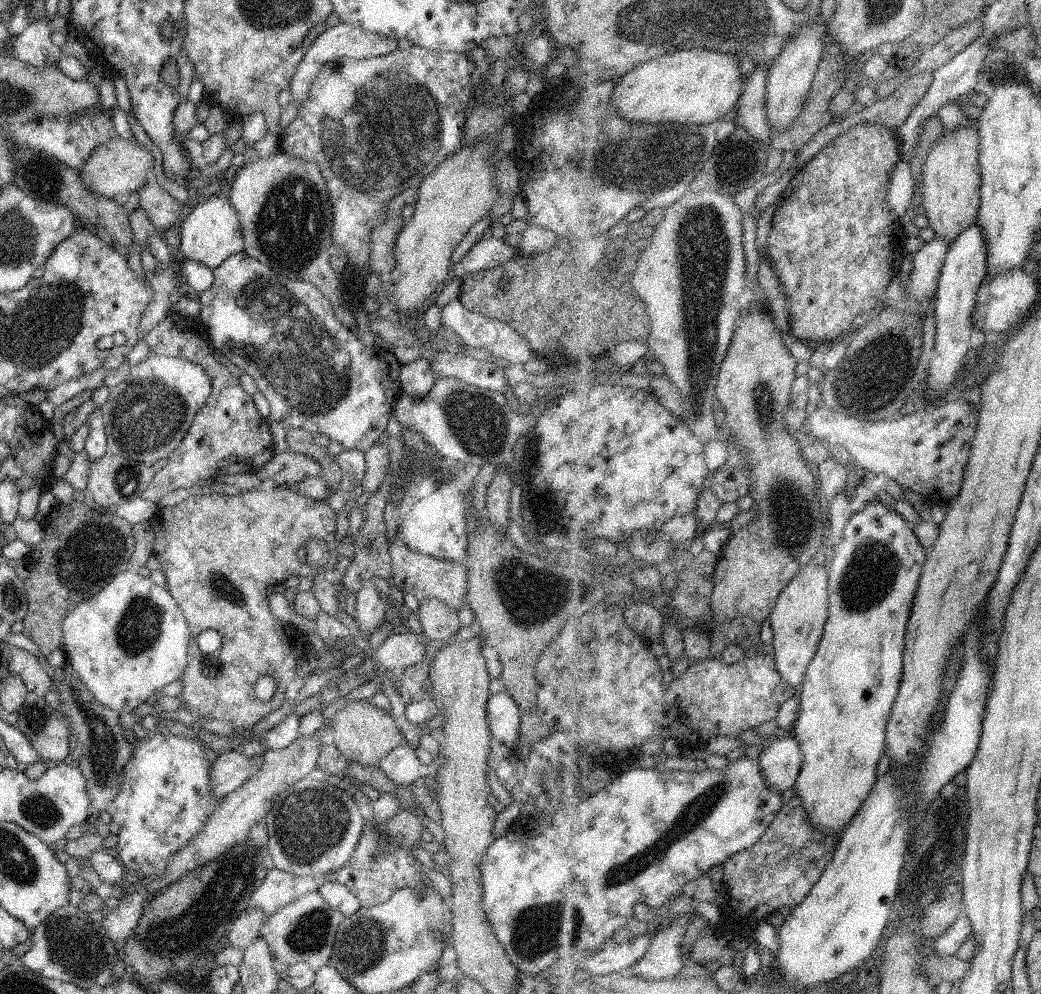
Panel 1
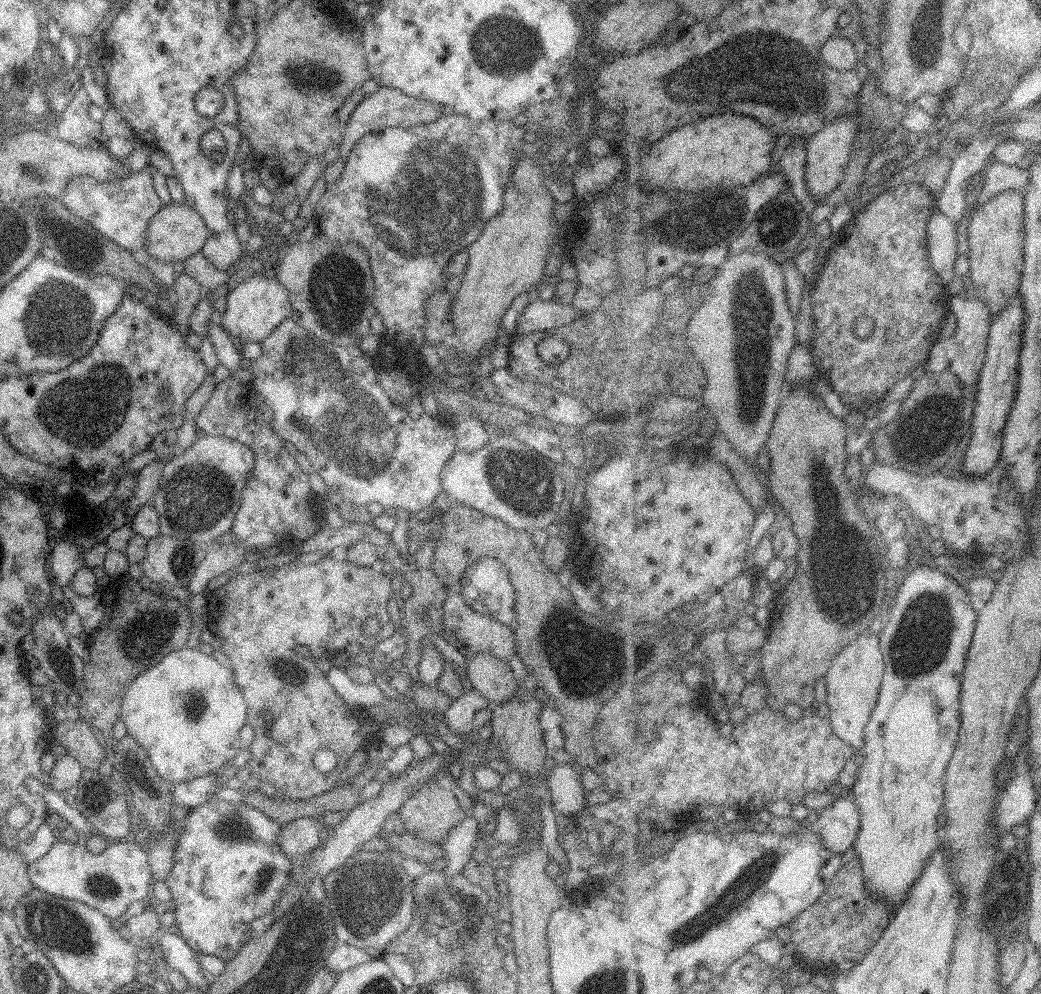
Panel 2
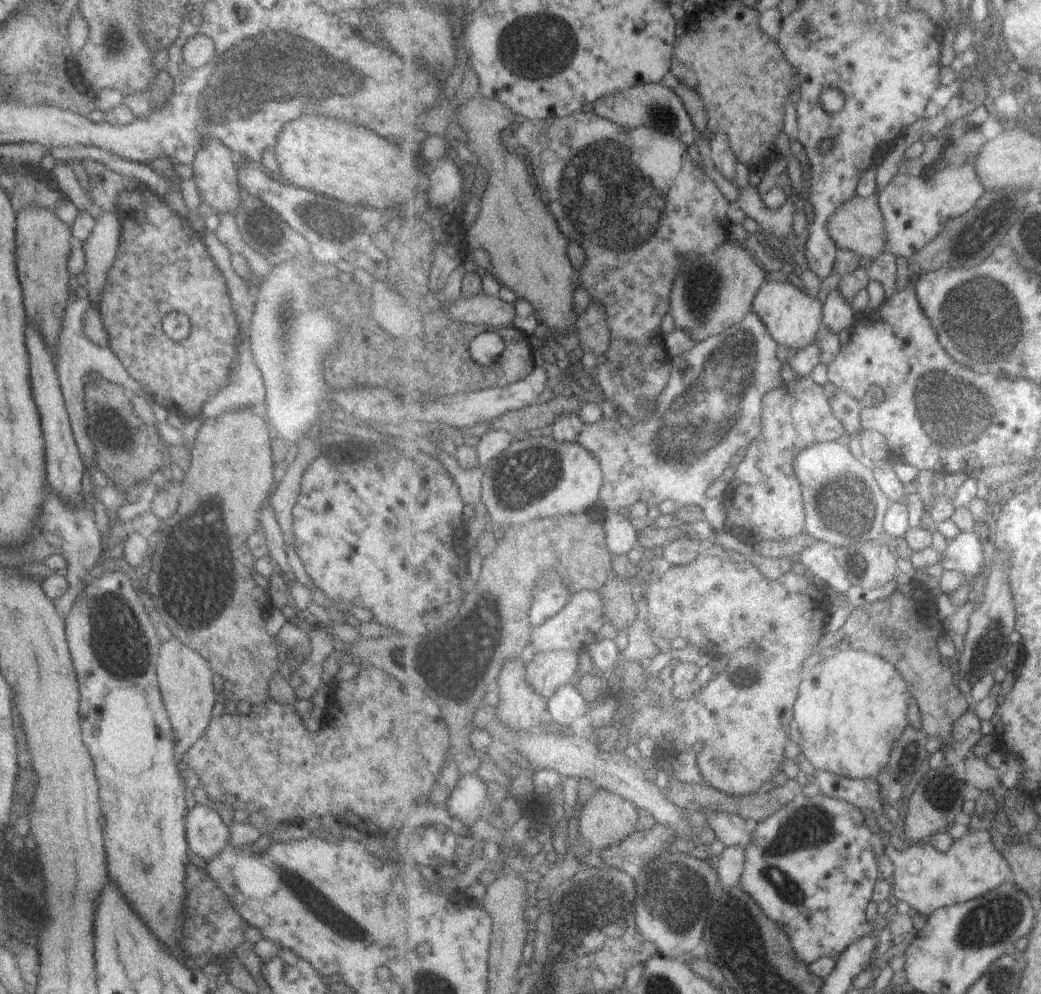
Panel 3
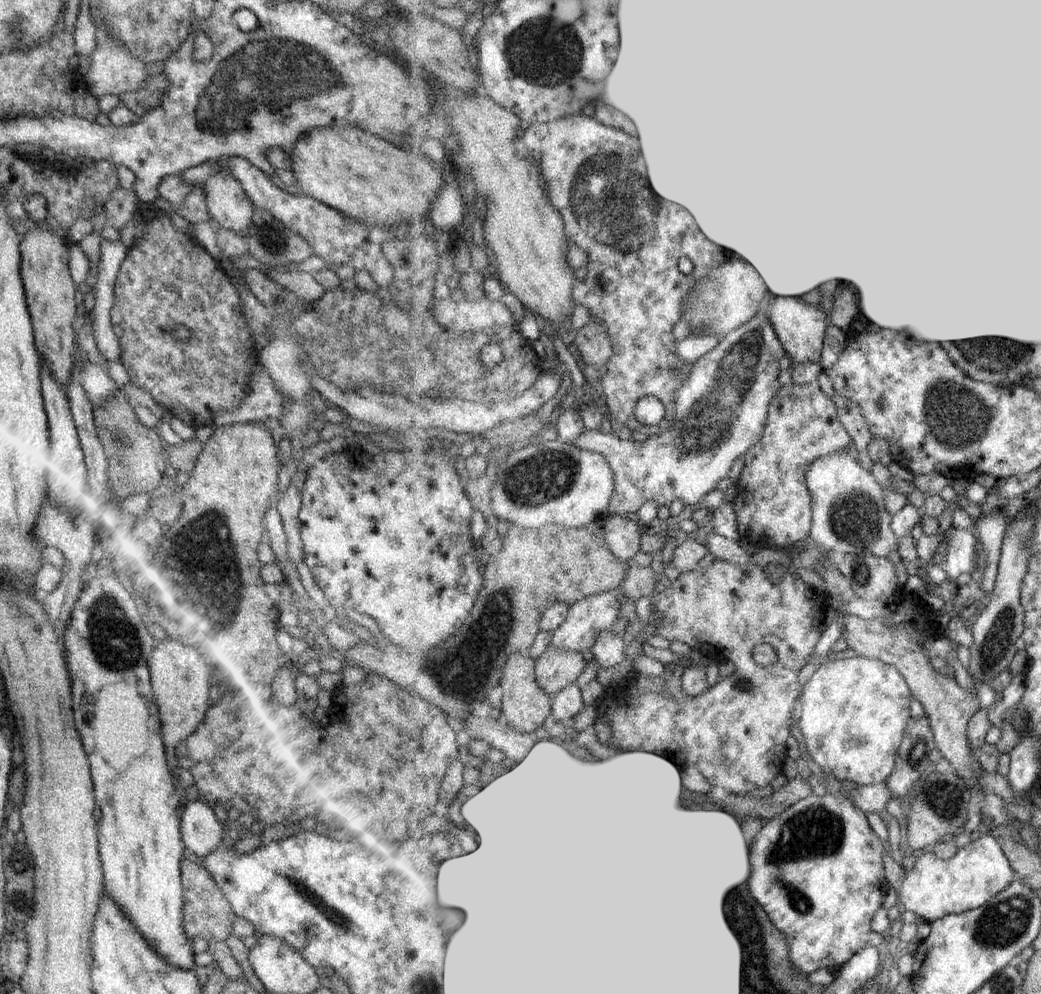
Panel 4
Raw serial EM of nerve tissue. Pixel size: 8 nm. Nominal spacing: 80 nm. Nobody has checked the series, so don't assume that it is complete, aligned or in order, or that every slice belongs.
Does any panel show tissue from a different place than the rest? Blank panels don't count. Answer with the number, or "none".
none

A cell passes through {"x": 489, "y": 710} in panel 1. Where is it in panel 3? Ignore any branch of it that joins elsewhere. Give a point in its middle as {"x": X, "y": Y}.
{"x": 465, "y": 804}

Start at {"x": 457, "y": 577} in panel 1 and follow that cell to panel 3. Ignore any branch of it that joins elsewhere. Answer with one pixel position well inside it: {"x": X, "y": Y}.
{"x": 577, "y": 627}

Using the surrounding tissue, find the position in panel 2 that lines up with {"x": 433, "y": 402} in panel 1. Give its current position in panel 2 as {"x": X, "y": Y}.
{"x": 483, "y": 469}

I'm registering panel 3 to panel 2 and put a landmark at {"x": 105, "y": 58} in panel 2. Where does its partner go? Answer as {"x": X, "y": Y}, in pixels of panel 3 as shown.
{"x": 935, "y": 58}

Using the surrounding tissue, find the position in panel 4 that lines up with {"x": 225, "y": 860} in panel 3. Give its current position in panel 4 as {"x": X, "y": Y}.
{"x": 219, "y": 853}

